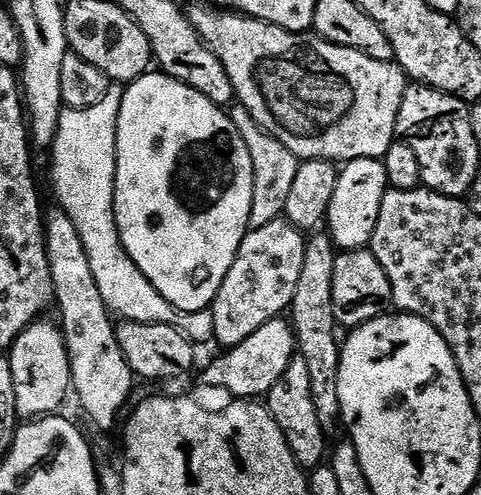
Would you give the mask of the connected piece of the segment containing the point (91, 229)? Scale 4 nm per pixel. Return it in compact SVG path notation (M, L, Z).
M110 95L102 98L98 106L89 108L64 108L60 113L56 137L52 142L52 192L56 195L55 203L65 212L78 228L82 238L82 246L86 246L86 258L90 258L90 270L94 270L94 282L98 282L98 290L102 294L102 302L106 302L109 312L120 320L133 320L147 324L169 324L180 329L193 345L201 346L214 337L214 318L211 311L179 312L173 304L166 302L158 290L134 266L134 258L126 254L122 246L122 238L116 225L116 114L117 99Z

